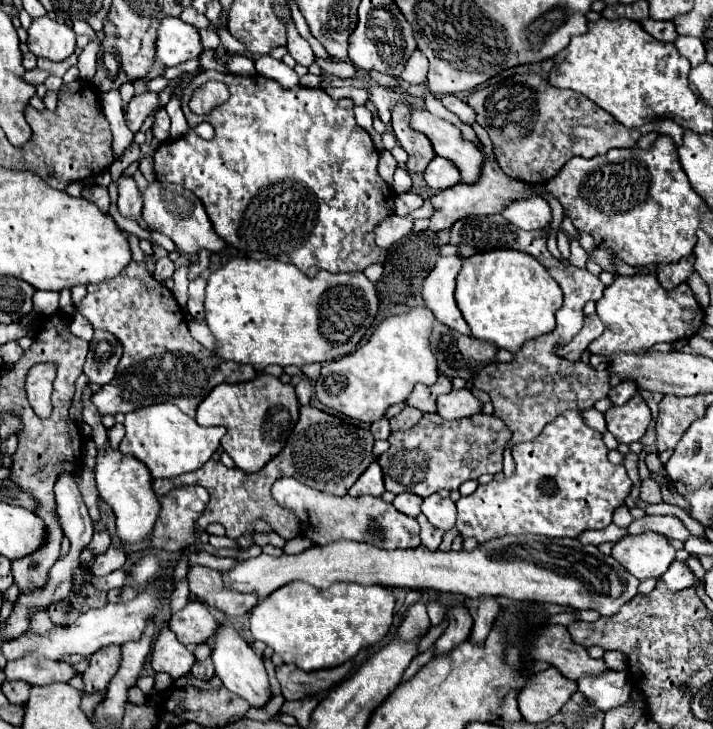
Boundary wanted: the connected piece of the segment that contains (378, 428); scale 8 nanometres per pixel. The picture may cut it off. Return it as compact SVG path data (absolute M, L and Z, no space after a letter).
M382 418L382 420L378 420L378 422L374 422L372 426L370 426L370 432L376 436L376 438L388 438L390 436L390 424L388 424L388 420L386 418Z

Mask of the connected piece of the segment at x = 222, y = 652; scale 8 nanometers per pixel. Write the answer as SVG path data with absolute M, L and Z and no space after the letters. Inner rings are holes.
M218 622L218 628L214 632L214 646L212 646L212 662L216 668L216 676L222 680L222 684L234 692L246 698L252 706L262 706L268 700L270 694L270 684L268 684L268 674L264 670L262 658L248 646L248 642L240 636L236 628L230 624Z

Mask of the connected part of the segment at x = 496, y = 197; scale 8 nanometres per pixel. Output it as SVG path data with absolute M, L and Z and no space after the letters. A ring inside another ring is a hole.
M484 154L484 170L482 170L482 176L476 184L456 184L456 186L452 186L448 190L442 190L442 192L438 192L430 198L430 202L434 206L434 214L430 216L430 230L434 230L434 232L448 230L456 220L460 220L464 216L498 214L502 202L510 202L510 198L526 198L526 196L534 196L530 186L522 180L508 178L498 168L498 164Z

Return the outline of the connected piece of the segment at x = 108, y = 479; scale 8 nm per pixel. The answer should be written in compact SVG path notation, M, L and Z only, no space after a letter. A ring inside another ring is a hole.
M106 448L104 454L98 452L96 458L96 486L102 500L112 508L116 516L116 534L120 540L130 544L148 544L152 542L154 524L160 512L160 500L152 488L152 476L146 464L136 458L130 458L118 450Z

